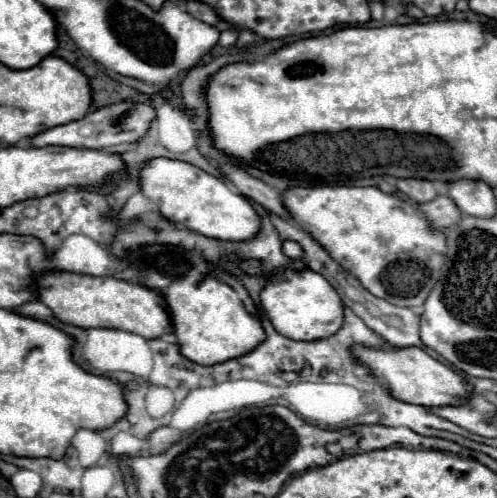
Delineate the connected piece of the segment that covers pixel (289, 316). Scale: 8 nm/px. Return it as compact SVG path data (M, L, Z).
M279 272L261 292L261 306L279 334L291 340L321 340L343 326L343 302L335 288L317 272Z

